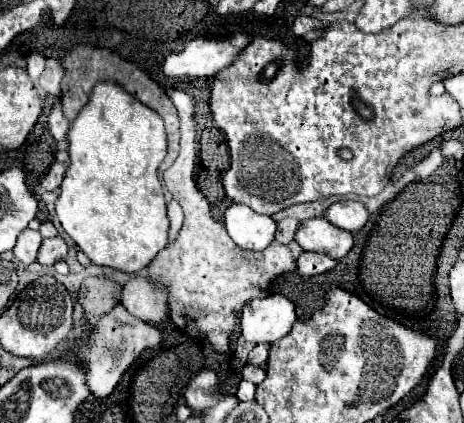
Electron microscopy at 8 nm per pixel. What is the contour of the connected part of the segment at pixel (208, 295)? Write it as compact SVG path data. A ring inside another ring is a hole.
M170 90L168 96L172 98L180 118L180 156L162 174L162 178L170 194L184 210L184 226L176 242L152 260L152 264L146 268L146 274L162 280L168 286L170 318L178 328L186 330L192 338L208 340L214 350L226 352L228 336L236 330L240 320L240 308L252 298L268 296L270 282L278 274L294 270L296 264L288 246L278 242L272 242L264 252L244 252L230 240L226 228L212 218L210 204L194 182L194 166L198 156L194 100L182 90ZM190 324L196 328L184 328Z

